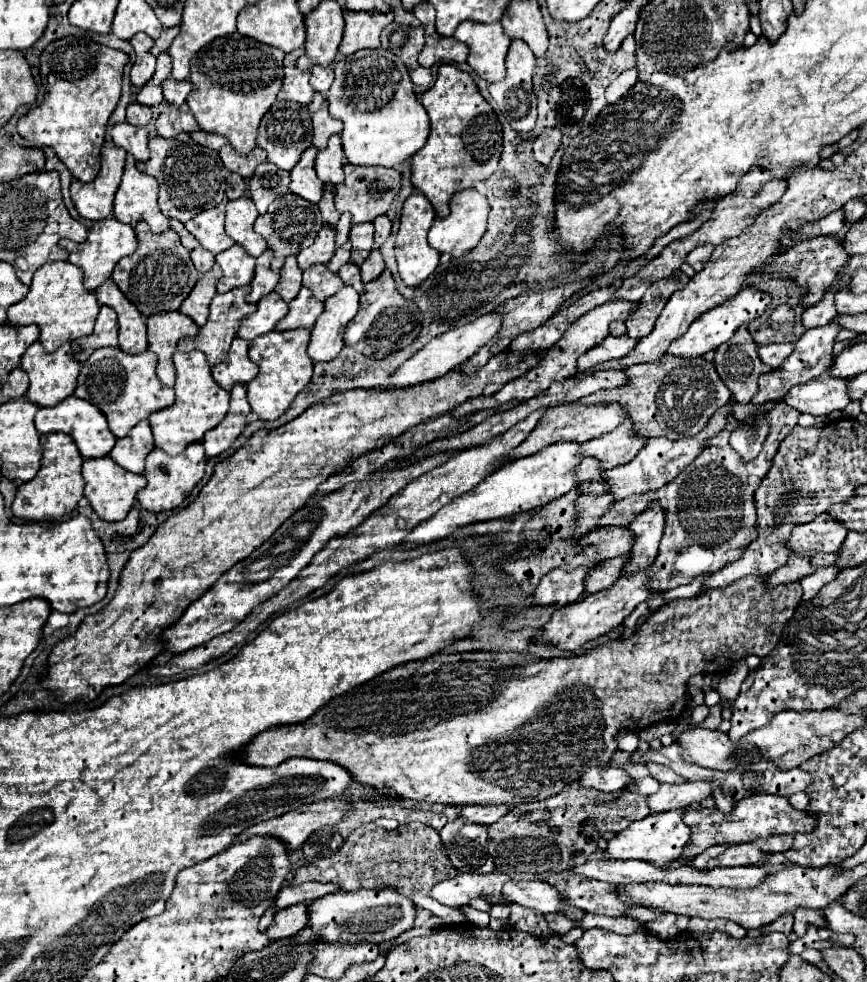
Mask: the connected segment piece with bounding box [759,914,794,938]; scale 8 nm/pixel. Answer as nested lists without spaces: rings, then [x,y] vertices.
[[[793,914],[782,915],[771,924],[767,924],[759,928],[761,932],[760,938],[767,936],[767,934],[774,931],[785,933],[786,935],[788,935],[793,931],[793,922],[794,922]]]

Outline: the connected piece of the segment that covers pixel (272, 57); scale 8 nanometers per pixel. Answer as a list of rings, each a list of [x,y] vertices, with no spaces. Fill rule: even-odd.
[[[239,32],[215,38],[203,46],[191,58],[189,80],[193,82],[193,92],[187,98],[201,130],[223,134],[241,156],[249,154],[255,148],[259,122],[281,90],[283,56],[283,50],[245,38]]]

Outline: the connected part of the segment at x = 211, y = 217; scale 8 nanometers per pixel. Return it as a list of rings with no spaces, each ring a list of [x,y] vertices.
[[[213,208],[213,210],[205,210],[205,212],[197,214],[193,220],[185,222],[185,228],[201,242],[201,246],[205,246],[205,250],[219,254],[221,250],[227,250],[235,244],[225,234],[223,220],[225,220],[225,212],[219,208]]]

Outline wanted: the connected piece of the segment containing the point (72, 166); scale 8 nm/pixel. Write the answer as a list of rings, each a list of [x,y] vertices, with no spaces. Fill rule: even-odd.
[[[67,36],[53,40],[41,54],[39,70],[45,76],[45,98],[39,106],[31,108],[27,114],[23,114],[17,122],[17,132],[41,146],[49,146],[55,150],[57,158],[67,166],[67,170],[81,182],[93,182],[97,172],[99,172],[99,152],[105,140],[105,128],[111,112],[115,110],[119,96],[121,96],[121,78],[123,78],[123,68],[129,62],[127,54],[97,42],[91,42],[85,36]]]

